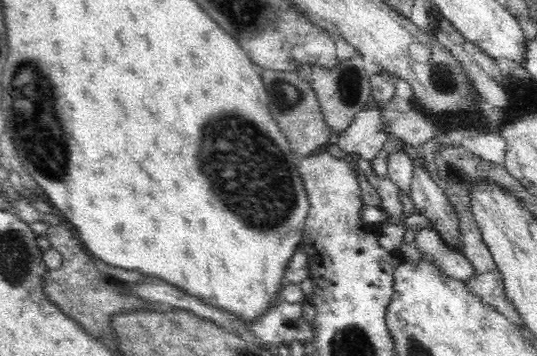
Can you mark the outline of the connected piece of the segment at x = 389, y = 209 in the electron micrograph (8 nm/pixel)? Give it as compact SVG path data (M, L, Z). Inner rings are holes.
M359 158L355 165L363 171L366 180L376 189L381 197L380 205L382 210L388 213L392 221L401 219L403 214L403 205L399 199L399 188L388 176L381 177L377 175L371 166L371 161Z

